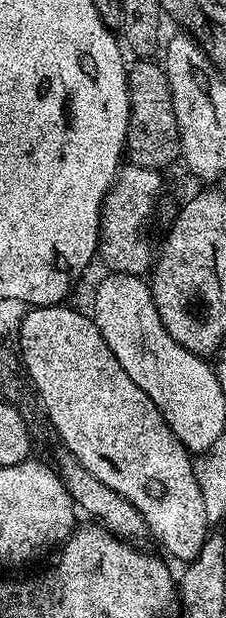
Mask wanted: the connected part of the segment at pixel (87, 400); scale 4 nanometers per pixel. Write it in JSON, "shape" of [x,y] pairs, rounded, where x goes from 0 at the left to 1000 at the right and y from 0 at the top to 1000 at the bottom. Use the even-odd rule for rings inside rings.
{"shape":[[[137,497],[119,503],[133,506],[80,531],[71,555],[93,594],[124,615],[133,607],[186,646],[186,660],[274,710],[261,714],[301,730],[336,735],[372,761],[389,761],[389,767],[425,767],[425,773],[460,780],[478,793],[513,793],[513,799],[619,825],[659,866],[717,879],[739,901],[774,900],[801,909],[854,909],[920,869],[929,845],[907,835],[903,807],[872,783],[850,733],[752,694],[712,663],[677,654],[655,638],[549,602],[412,516],[385,506],[376,511],[327,498],[292,497]]]}

